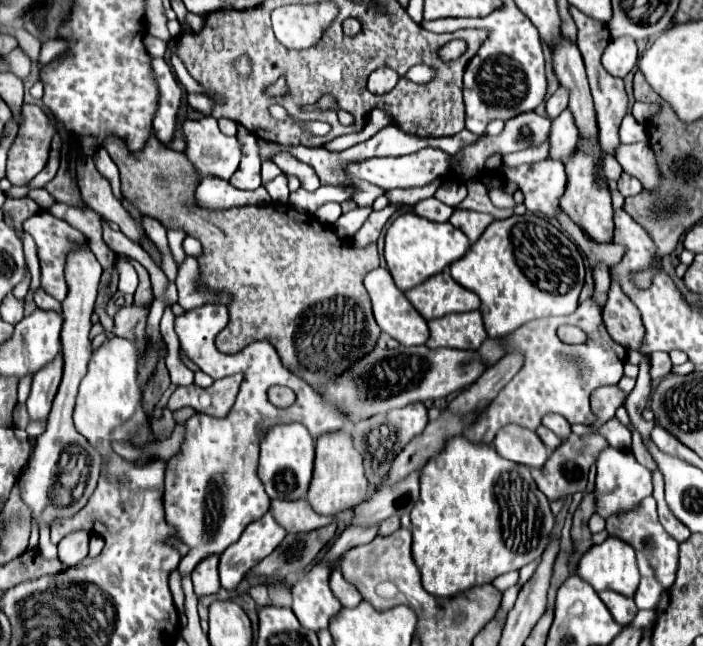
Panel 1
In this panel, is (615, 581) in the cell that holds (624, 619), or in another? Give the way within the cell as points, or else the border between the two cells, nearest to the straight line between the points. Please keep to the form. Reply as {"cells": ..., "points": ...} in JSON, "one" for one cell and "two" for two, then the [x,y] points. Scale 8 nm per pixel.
{"cells":"two","points":[[598,593],[601,593],[605,590],[610,590],[616,591],[616,593],[620,593],[620,595],[633,598]]}

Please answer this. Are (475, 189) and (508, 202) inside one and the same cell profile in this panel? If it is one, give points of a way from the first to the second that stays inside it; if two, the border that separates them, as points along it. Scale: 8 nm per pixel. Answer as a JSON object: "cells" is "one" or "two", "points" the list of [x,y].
{"cells":"two","points":[[489,190],[489,198],[496,207],[499,207],[500,209],[514,208]]}

